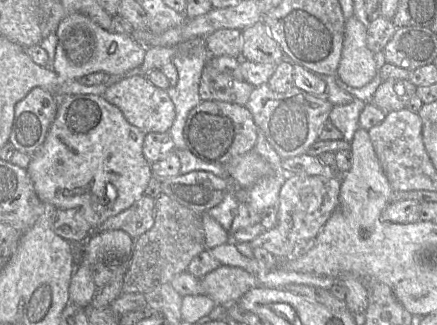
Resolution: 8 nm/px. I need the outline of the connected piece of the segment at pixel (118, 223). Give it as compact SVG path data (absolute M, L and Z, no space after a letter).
M144 194L131 207L104 221L93 233L122 230L137 239L153 227L154 209L155 199Z

